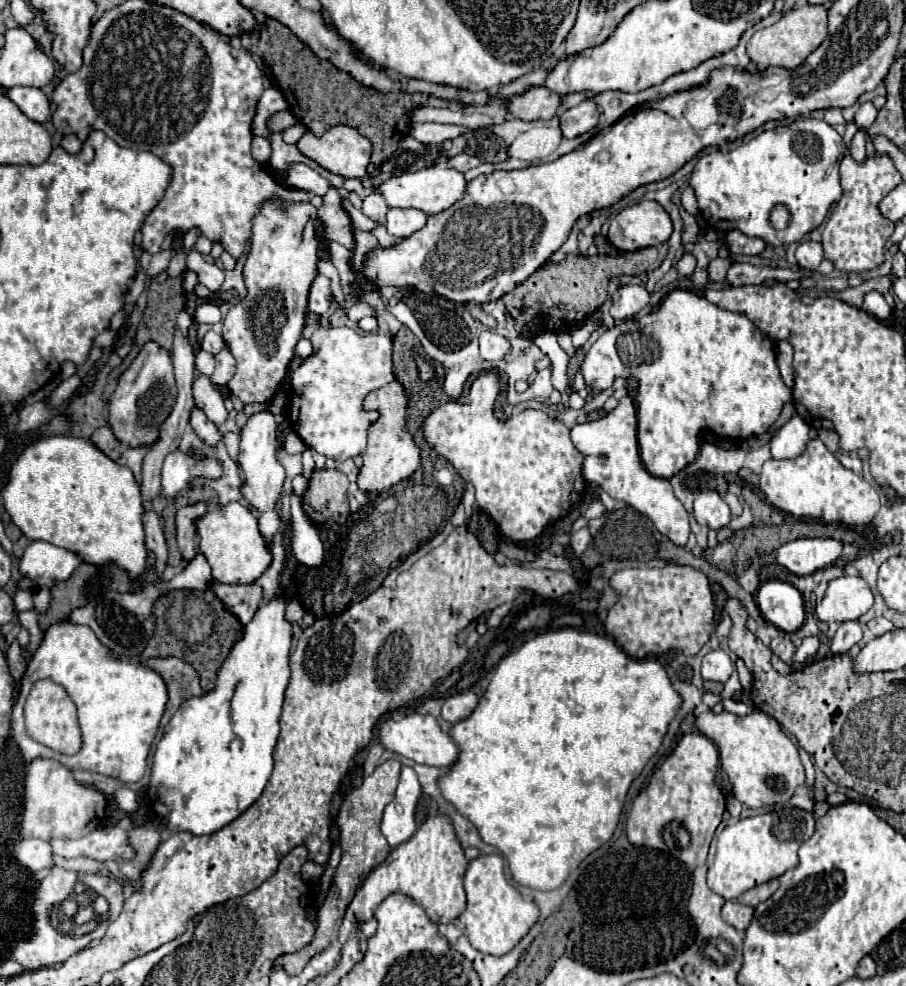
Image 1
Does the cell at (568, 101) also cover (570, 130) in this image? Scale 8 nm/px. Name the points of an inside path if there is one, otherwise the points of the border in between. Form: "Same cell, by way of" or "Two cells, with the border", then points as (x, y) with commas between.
Two cells, with the border (560, 115), (563, 112), (566, 112), (569, 108), (579, 106), (579, 104), (581, 104), (581, 102), (584, 102), (585, 100), (594, 99)

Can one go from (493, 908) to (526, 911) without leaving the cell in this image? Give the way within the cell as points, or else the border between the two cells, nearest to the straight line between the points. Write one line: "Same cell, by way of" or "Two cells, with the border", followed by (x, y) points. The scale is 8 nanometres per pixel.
Same cell, by way of (510, 909)

